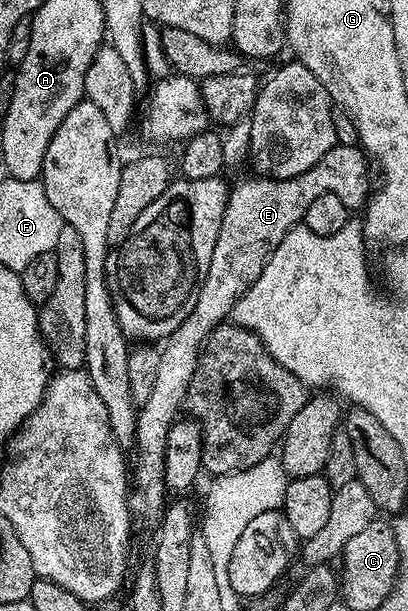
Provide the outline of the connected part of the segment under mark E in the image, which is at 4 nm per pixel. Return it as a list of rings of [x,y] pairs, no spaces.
[[[357,145],[333,146],[324,156],[324,160],[320,160],[320,164],[312,164],[312,168],[308,168],[308,172],[300,172],[300,176],[253,177],[246,178],[235,186],[233,183],[232,189],[226,195],[220,236],[216,236],[216,248],[212,248],[212,264],[208,264],[208,276],[204,276],[200,296],[196,296],[196,308],[192,308],[192,312],[188,312],[188,320],[184,320],[184,324],[180,324],[180,328],[176,328],[176,332],[172,332],[169,338],[161,343],[160,365],[157,368],[152,397],[147,403],[142,404],[138,411],[138,424],[133,444],[133,449],[138,450],[138,455],[134,460],[132,458],[132,510],[137,517],[139,514],[140,517],[147,518],[151,524],[161,519],[163,509],[168,502],[168,491],[164,480],[164,448],[168,444],[168,432],[172,424],[179,421],[178,409],[183,409],[190,381],[198,367],[198,358],[202,354],[203,345],[210,338],[210,333],[233,315],[234,305],[238,303],[240,296],[260,276],[260,272],[264,272],[264,264],[270,259],[273,250],[282,243],[284,236],[288,236],[288,232],[292,232],[292,228],[301,223],[304,212],[308,212],[312,200],[325,194],[335,194],[340,196],[340,200],[344,200],[346,206],[362,208],[365,207],[372,193],[372,166]]]

